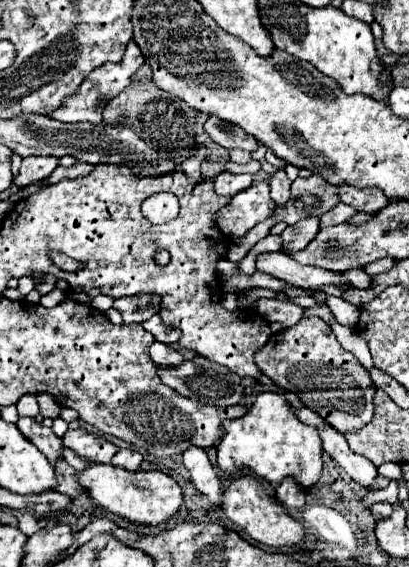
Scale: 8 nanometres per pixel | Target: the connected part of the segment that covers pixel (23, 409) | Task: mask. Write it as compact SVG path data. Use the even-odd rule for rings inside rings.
M22 395L16 403L16 409L20 415L28 415L28 417L36 417L38 415L38 403L36 403L36 397L34 395Z

